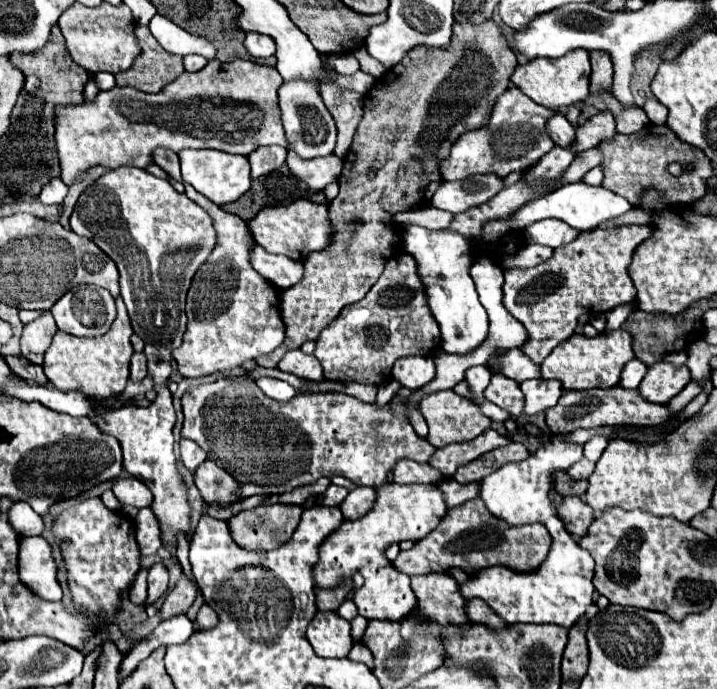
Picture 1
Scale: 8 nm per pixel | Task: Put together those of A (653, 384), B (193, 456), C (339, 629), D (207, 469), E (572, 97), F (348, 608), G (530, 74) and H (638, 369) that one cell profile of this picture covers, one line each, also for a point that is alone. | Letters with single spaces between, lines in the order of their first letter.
A
B
C
D
E G
F
H

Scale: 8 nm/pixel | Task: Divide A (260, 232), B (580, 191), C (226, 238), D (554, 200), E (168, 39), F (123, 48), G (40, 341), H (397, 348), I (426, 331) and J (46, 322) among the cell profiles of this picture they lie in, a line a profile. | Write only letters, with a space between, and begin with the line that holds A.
A
B D
C
E
F
G J
H I

